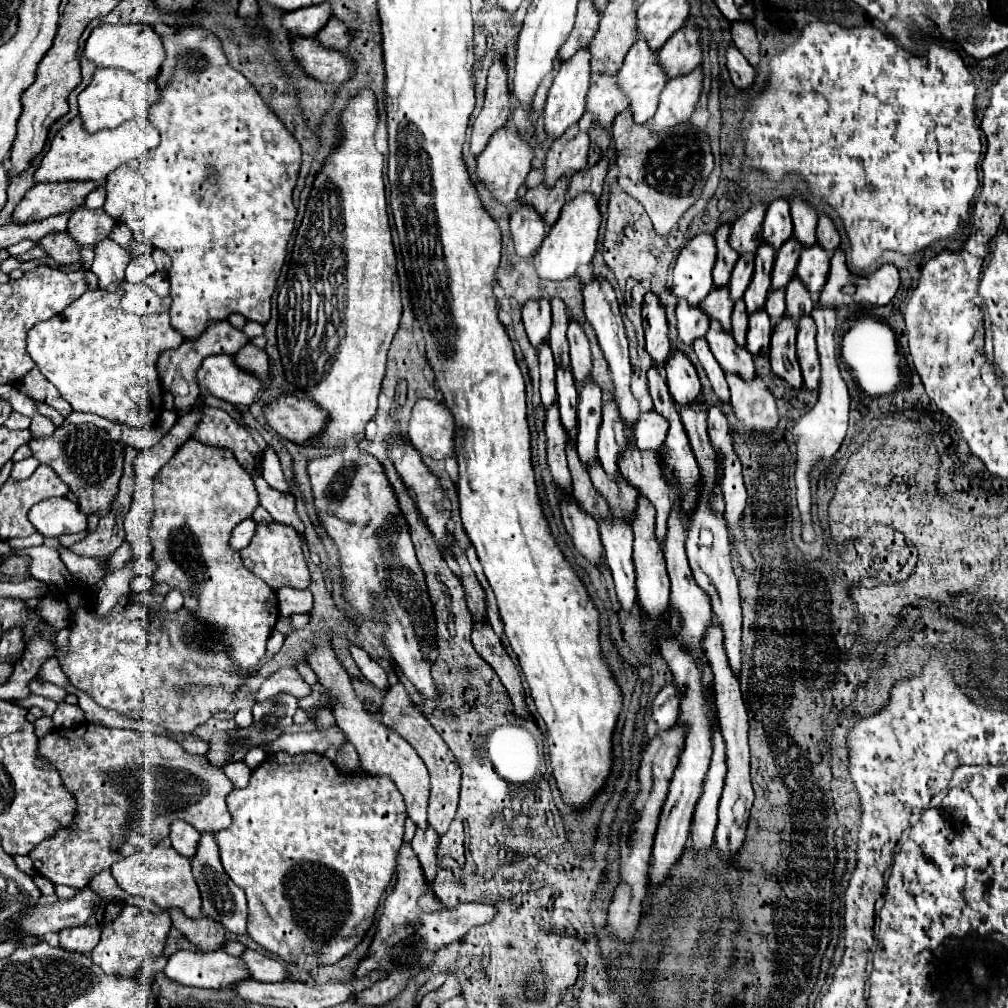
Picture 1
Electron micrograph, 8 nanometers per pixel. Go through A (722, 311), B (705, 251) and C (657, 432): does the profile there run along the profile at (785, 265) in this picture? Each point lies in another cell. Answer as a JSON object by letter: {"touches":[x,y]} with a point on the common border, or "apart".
{"A":"apart","B":"apart","C":"apart"}

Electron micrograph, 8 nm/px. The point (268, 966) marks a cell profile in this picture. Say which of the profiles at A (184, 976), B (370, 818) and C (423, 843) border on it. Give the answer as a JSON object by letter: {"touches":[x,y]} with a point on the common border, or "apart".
{"A":{"touches":[245,966]},"B":{"touches":[281,961]},"C":"apart"}

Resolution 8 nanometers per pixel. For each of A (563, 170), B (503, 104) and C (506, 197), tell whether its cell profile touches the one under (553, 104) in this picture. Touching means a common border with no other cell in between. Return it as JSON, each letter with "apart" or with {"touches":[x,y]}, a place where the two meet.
{"A":{"touches":[564,132]},"B":"apart","C":"apart"}

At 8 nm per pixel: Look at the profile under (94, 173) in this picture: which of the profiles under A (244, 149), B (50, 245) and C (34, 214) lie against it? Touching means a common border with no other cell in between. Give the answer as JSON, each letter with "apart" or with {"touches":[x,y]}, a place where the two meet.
{"A":{"touches":[159,139]},"B":"apart","C":{"touches":[67,182]}}

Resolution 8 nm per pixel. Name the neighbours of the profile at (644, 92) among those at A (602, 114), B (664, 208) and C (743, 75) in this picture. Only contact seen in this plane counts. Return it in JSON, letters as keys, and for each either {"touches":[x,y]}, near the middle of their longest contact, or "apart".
{"A":{"touches":[621,92]},"B":{"touches":[632,119]},"C":"apart"}

